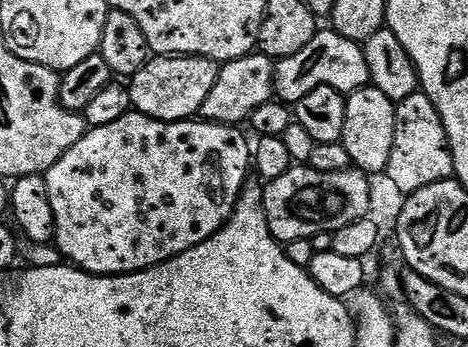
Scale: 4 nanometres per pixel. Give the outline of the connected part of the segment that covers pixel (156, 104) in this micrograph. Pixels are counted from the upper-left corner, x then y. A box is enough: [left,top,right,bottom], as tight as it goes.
[129,56,219,122]

